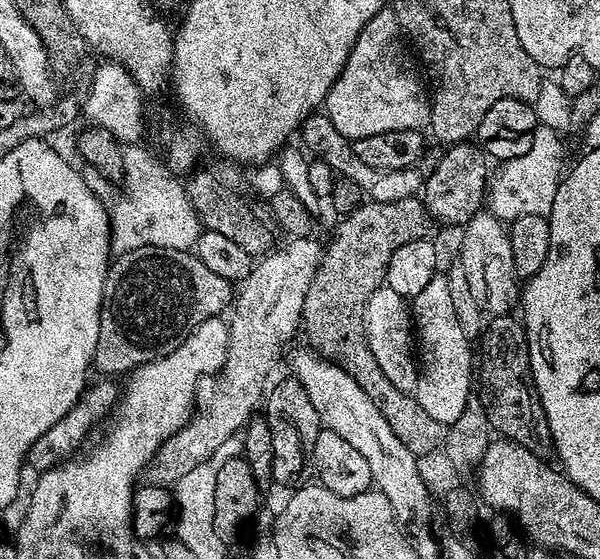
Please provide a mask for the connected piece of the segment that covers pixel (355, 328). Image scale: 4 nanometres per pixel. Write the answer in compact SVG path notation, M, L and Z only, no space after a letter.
M415 195L401 198L399 202L365 202L339 223L337 236L323 249L304 303L302 328L305 333L308 331L307 343L317 356L339 364L354 382L358 382L358 386L362 386L362 390L366 390L366 394L370 394L374 406L378 406L386 422L390 422L390 430L402 438L406 450L420 457L443 449L445 424L422 410L415 395L398 390L398 386L382 374L364 333L366 302L370 294L385 283L394 250L406 246L406 242L422 240L429 235L430 217L423 199Z

